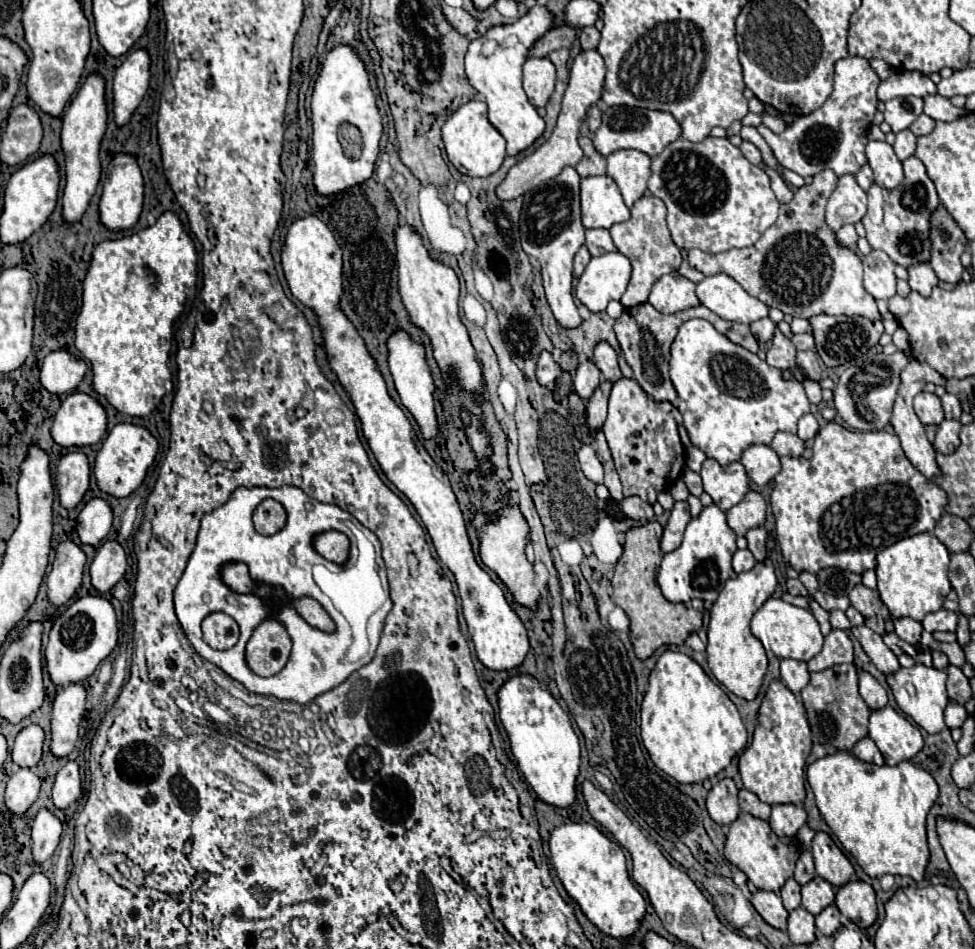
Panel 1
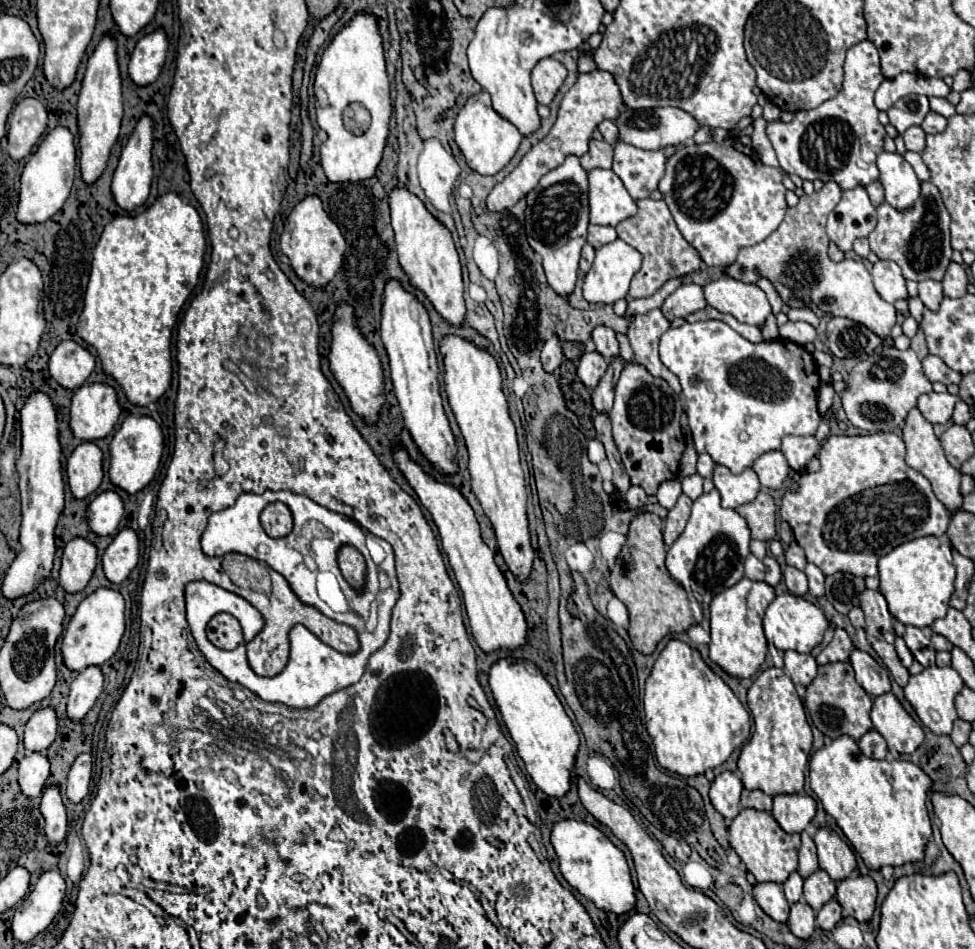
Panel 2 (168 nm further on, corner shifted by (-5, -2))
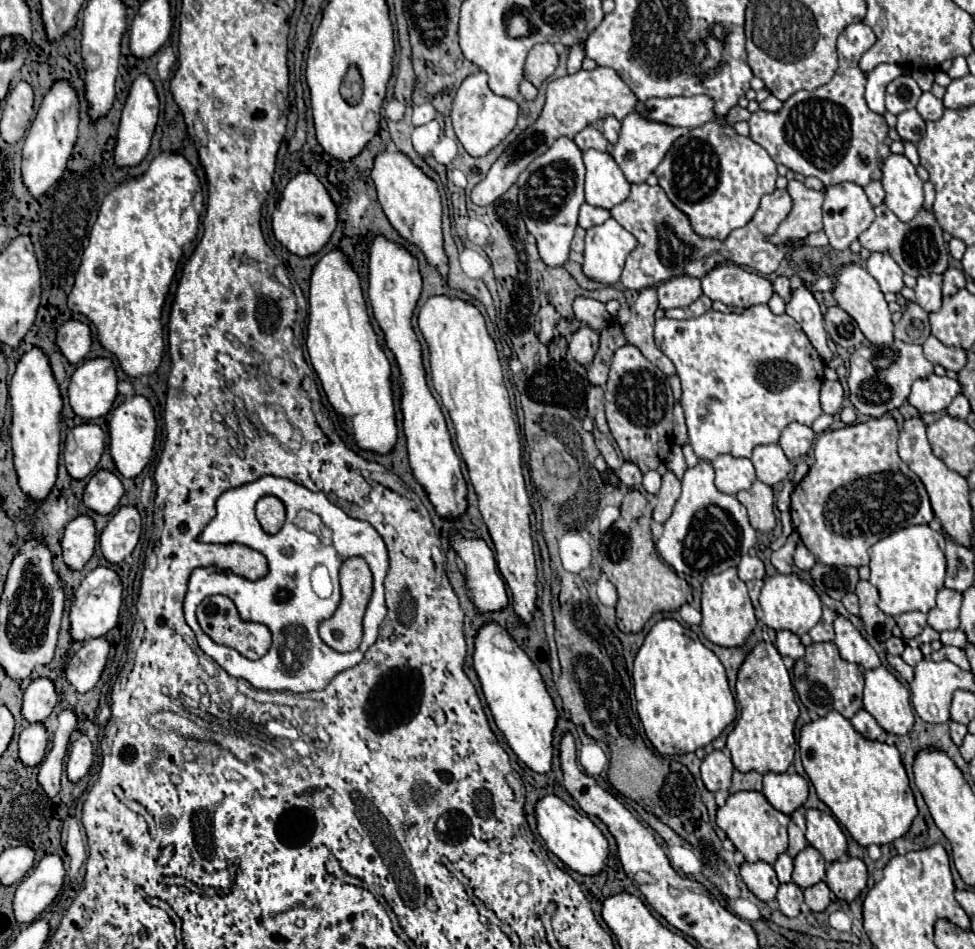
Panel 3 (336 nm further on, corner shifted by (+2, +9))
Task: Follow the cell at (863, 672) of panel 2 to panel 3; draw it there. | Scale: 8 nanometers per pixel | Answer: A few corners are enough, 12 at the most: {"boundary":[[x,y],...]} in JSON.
{"boundary":[[848,619],[834,621],[842,659],[866,671],[880,667],[870,643]]}

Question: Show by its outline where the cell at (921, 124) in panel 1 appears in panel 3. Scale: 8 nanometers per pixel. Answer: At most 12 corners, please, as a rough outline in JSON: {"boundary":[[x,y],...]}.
{"boundary":[[922,93],[916,111],[924,121],[938,121],[944,103]]}

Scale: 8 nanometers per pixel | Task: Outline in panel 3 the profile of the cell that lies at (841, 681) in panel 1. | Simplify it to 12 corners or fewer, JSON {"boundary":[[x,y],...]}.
{"boundary":[[812,643],[794,665],[810,713],[862,709],[864,675],[834,643]]}

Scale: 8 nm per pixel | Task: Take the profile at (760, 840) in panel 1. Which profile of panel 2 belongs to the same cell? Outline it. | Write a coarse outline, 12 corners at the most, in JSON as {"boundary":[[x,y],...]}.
{"boundary":[[743,808],[729,844],[757,882],[797,870],[799,834]]}

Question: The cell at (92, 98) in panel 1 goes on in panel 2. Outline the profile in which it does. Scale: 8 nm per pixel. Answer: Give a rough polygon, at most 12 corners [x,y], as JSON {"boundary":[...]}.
{"boundary":[[105,34],[79,92],[81,172],[107,166],[123,118],[117,40]]}

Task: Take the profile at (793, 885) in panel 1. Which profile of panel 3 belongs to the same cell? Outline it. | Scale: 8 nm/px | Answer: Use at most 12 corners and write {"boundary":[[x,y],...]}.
{"boundary":[[782,853],[774,863],[780,883],[792,881],[792,857]]}

